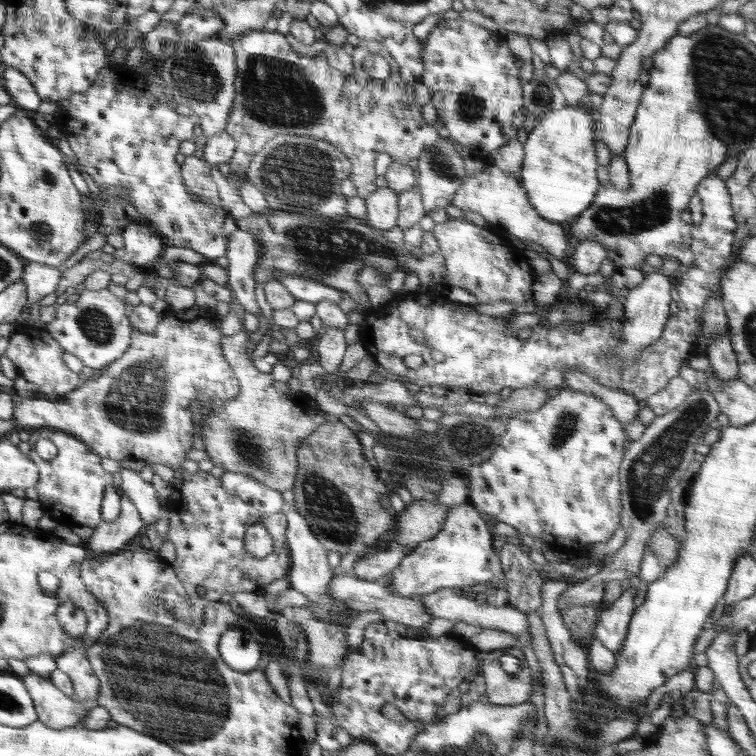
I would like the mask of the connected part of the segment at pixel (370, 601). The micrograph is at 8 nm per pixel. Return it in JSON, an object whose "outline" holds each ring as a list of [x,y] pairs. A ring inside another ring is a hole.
{"outline":[[[338,570],[330,580],[330,597],[334,599],[334,603],[340,602],[345,604],[348,609],[354,612],[380,612],[384,616],[384,621],[393,620],[405,624],[406,627],[419,630],[420,628],[427,628],[432,621],[432,615],[426,611],[424,603],[422,603],[422,595],[416,595],[414,597],[404,597],[386,589],[384,583],[376,580],[360,580],[356,578],[351,571],[344,572]]]}

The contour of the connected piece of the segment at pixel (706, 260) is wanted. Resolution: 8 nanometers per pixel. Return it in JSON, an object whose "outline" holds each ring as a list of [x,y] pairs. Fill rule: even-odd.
{"outline":[[[716,173],[709,175],[704,179],[697,189],[698,196],[702,199],[702,222],[693,224],[691,229],[690,250],[694,256],[694,264],[689,268],[684,268],[675,280],[674,285],[674,310],[668,317],[666,327],[660,335],[660,339],[654,343],[644,347],[644,351],[640,351],[638,361],[634,361],[632,365],[626,367],[618,367],[618,365],[608,365],[608,356],[612,354],[612,350],[620,344],[622,338],[622,326],[624,326],[624,317],[616,318],[610,322],[602,324],[579,323],[574,324],[572,321],[563,321],[555,327],[544,327],[538,323],[534,327],[530,327],[530,336],[525,340],[518,337],[518,330],[508,329],[508,322],[512,320],[510,316],[486,316],[480,314],[473,308],[463,303],[453,302],[448,300],[444,295],[434,294],[430,289],[419,290],[412,294],[405,294],[400,297],[395,297],[387,305],[382,308],[371,307],[364,315],[364,323],[361,324],[360,342],[365,345],[367,354],[372,356],[374,362],[380,364],[388,372],[404,376],[409,383],[413,383],[418,388],[423,386],[436,387],[441,384],[448,386],[448,390],[454,388],[468,388],[470,393],[498,393],[503,388],[511,388],[518,390],[524,387],[540,387],[549,391],[554,391],[560,387],[565,387],[564,372],[568,368],[580,370],[584,374],[588,374],[598,384],[608,388],[622,389],[632,393],[636,399],[648,400],[650,395],[656,394],[662,390],[674,376],[679,375],[679,368],[684,364],[689,364],[689,357],[695,353],[695,341],[698,338],[702,323],[699,323],[703,318],[703,309],[706,302],[713,297],[722,297],[722,287],[720,287],[720,278],[725,273],[726,269],[732,266],[733,259],[736,254],[734,250],[734,233],[740,226],[734,219],[733,209],[731,208],[731,197],[724,185],[724,180],[720,179]],[[410,330],[420,330],[424,334],[424,342],[418,343],[411,339]],[[432,350],[442,352],[445,358],[444,361],[437,362],[432,359]],[[410,354],[417,354],[422,358],[422,364],[418,368],[406,367],[404,358]]]}

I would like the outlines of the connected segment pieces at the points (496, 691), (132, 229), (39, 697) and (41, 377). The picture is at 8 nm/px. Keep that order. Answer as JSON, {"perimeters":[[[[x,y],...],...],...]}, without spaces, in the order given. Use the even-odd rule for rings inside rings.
{"perimeters":[[[[519,646],[491,651],[486,654],[481,667],[486,679],[486,694],[490,704],[515,706],[529,701],[533,690],[533,678],[529,672],[526,656]],[[512,655],[522,665],[516,674],[506,673],[501,666],[500,657]]],[[[130,224],[121,234],[125,259],[144,268],[156,261],[167,247],[165,241],[147,224]]],[[[30,673],[22,680],[34,702],[38,721],[50,728],[78,728],[92,710],[92,703],[66,696],[46,677]]],[[[30,326],[26,334],[15,332],[9,337],[8,342],[4,355],[14,363],[18,375],[28,382],[33,382],[42,394],[46,394],[49,401],[57,401],[80,386],[79,374],[74,373],[62,359],[65,350],[52,335],[45,332],[44,328]]]]}

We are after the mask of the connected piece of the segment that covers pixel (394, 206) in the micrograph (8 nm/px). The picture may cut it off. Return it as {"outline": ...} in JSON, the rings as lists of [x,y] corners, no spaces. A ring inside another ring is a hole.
{"outline":[[[378,187],[365,199],[368,215],[364,223],[380,232],[397,227],[400,213],[398,196],[392,188]]]}

